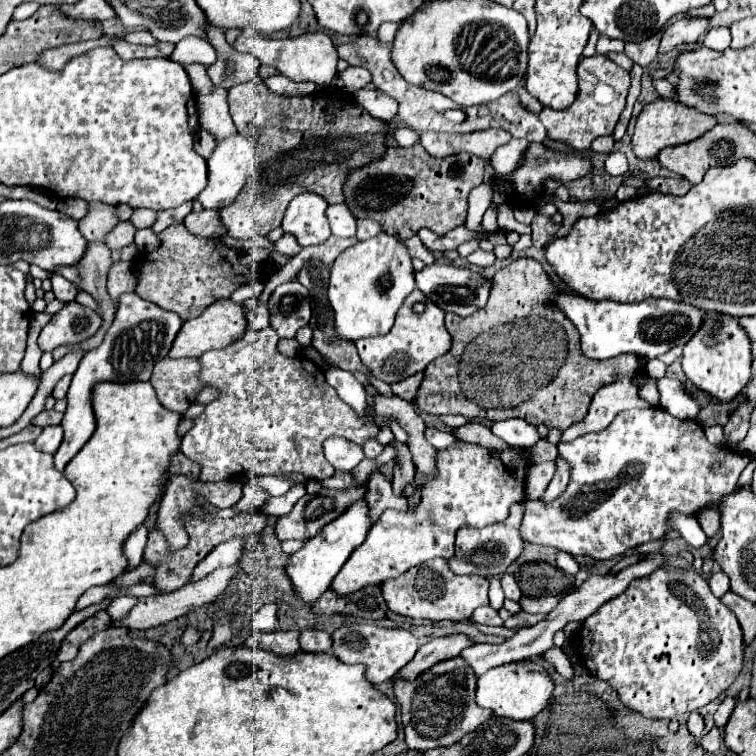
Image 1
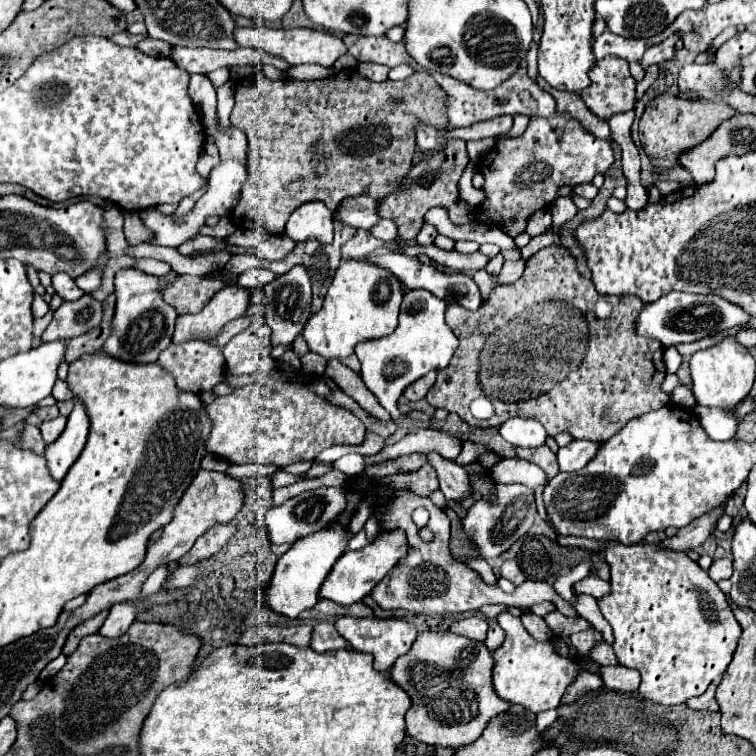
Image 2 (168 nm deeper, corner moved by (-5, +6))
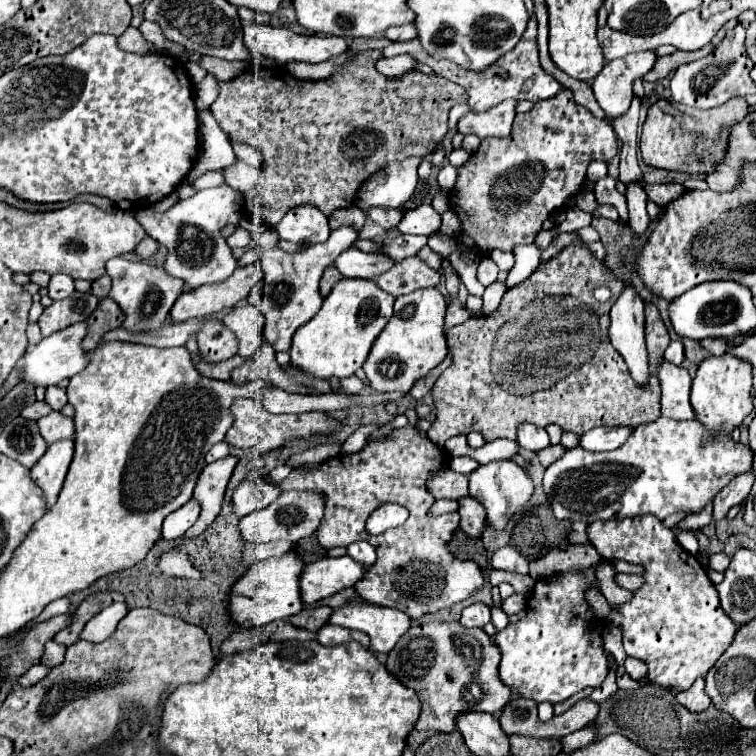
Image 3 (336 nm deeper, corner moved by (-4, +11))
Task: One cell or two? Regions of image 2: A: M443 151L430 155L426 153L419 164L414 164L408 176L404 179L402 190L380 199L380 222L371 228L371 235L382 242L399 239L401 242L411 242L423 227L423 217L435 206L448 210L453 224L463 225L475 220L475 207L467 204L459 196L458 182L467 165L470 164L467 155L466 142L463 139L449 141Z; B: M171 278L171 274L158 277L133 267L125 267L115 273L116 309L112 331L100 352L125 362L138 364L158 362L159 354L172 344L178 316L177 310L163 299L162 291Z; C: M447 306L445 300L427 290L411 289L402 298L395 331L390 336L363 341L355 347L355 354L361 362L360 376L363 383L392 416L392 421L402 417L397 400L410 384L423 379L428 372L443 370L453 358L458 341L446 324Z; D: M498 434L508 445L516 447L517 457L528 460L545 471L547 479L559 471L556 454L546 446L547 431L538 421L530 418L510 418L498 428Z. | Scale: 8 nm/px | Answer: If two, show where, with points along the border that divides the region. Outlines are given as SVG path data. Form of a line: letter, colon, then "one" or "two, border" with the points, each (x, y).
A: two, border (382, 218), (388, 218), (394, 223), (397, 228), (398, 238)
B: one
C: one
D: two, border (544, 445), (531, 448), (516, 447)

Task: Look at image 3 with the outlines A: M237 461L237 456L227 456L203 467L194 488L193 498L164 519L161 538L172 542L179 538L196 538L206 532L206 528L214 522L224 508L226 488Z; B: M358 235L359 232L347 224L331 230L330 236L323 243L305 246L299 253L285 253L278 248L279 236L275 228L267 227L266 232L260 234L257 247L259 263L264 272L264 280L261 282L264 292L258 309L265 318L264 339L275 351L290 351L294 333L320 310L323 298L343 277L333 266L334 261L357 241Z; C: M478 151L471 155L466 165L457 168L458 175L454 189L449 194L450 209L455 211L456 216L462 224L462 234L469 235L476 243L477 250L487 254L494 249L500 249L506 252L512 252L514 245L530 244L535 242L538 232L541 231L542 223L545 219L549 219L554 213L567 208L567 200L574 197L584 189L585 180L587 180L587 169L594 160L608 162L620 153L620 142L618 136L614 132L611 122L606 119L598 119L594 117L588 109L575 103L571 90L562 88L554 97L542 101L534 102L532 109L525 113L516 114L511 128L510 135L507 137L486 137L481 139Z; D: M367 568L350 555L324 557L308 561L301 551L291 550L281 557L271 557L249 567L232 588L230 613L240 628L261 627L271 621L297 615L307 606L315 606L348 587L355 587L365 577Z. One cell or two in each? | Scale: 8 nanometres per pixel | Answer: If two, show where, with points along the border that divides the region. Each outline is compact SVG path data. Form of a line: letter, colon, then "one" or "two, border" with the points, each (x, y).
A: two, border (192, 498), (200, 510), (195, 521), (183, 533), (183, 537)
B: two, border (332, 266), (329, 265), (319, 278), (318, 289), (323, 297)
C: one
D: two, border (308, 561), (299, 577), (301, 600), (306, 606)

